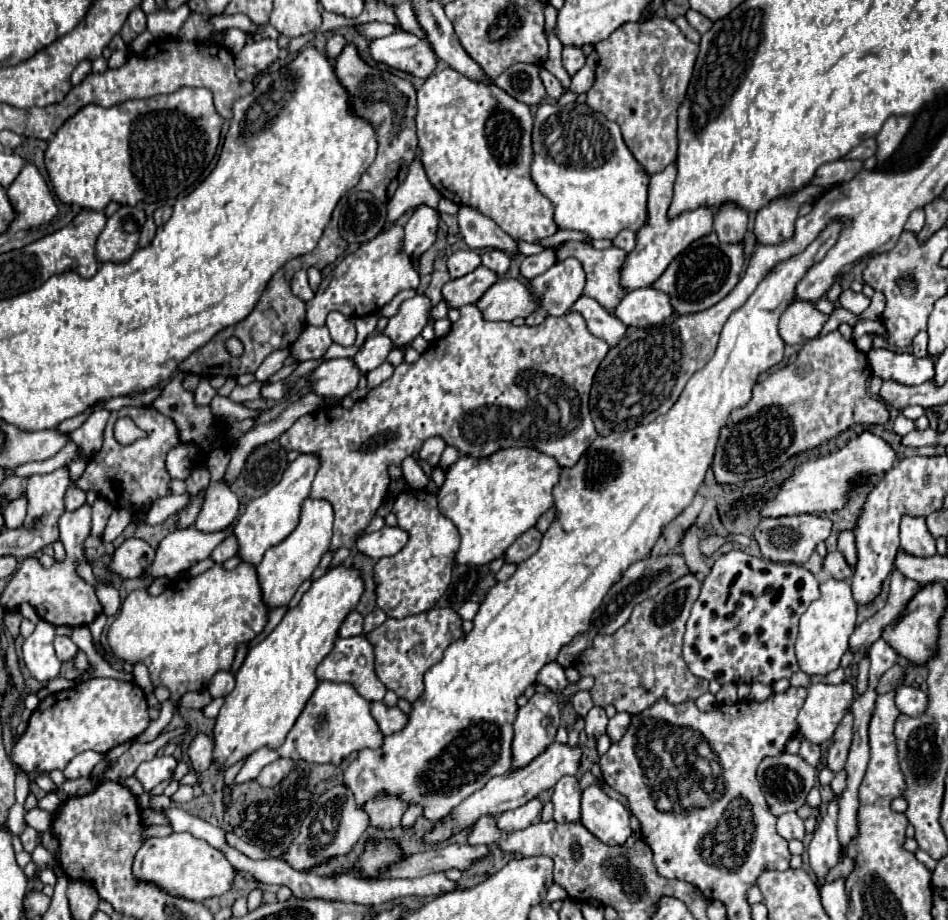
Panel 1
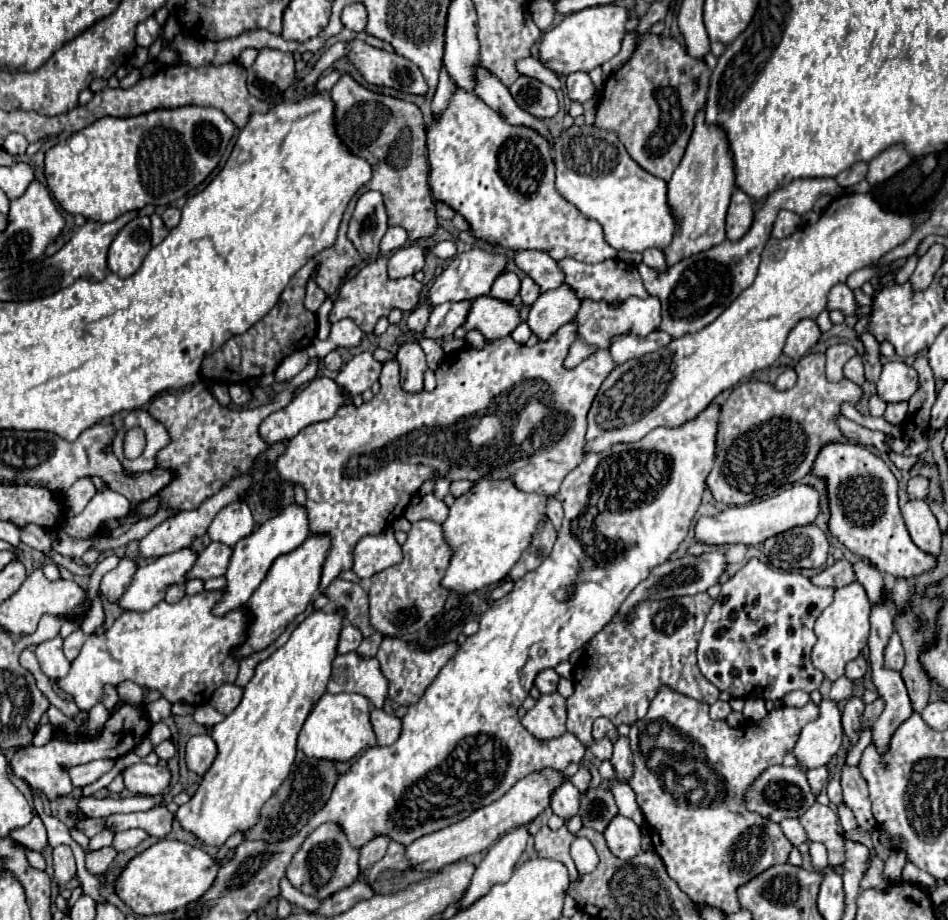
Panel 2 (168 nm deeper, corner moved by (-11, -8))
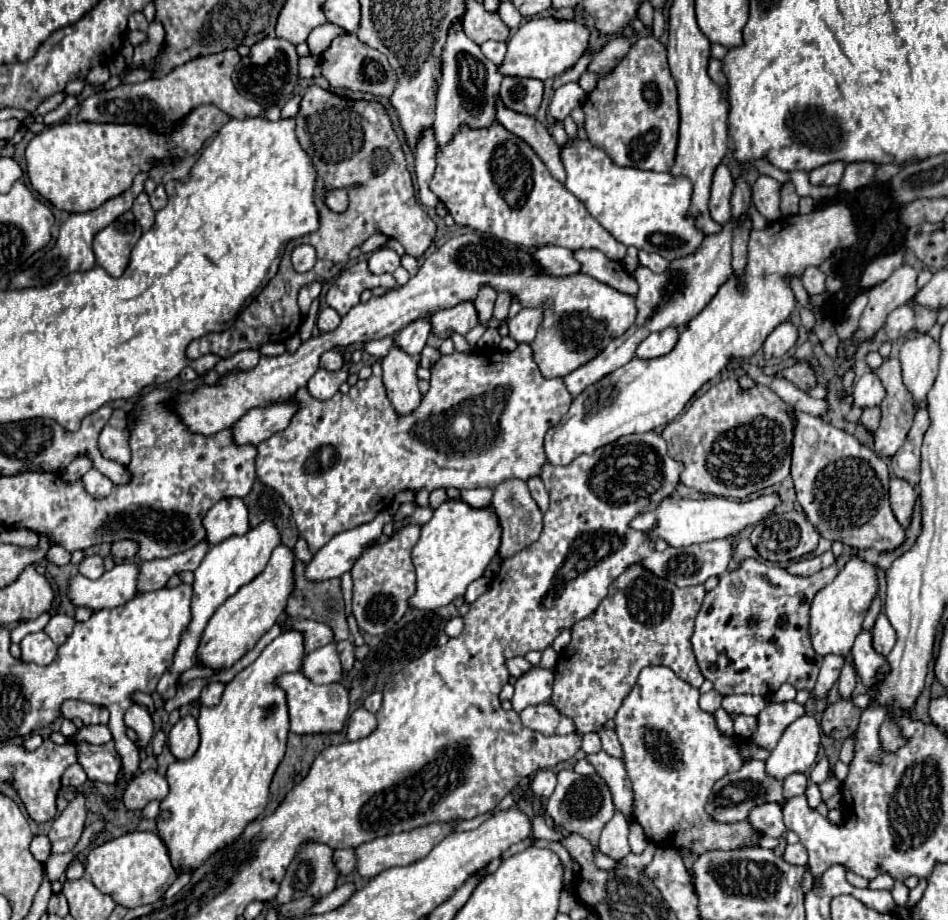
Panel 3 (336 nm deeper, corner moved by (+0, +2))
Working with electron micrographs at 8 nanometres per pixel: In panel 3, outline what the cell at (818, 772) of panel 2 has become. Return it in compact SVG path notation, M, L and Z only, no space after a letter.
M791 774L789 778L783 780L783 802L779 802L779 806L783 808L787 804L787 800L795 798L795 796L801 796L805 794L805 788L807 788L807 776L805 774Z

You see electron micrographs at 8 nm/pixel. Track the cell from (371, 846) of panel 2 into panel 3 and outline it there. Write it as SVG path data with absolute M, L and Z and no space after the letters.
M345 848L345 850L335 850L333 852L333 864L337 866L337 872L341 876L347 876L355 870L355 850Z

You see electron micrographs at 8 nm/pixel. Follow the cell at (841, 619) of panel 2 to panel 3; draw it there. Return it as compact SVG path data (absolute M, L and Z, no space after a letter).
M853 558L851 562L845 564L845 568L837 574L837 578L827 584L823 590L817 592L813 606L811 606L811 642L817 654L827 656L827 654L839 654L847 656L853 648L853 642L857 634L861 632L863 618L873 602L873 598L879 592L879 582L877 582L877 566L869 564L861 558Z

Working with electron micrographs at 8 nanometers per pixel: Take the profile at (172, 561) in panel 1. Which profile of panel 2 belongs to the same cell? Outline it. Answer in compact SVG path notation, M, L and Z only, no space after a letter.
M182 548L180 552L164 554L154 562L140 566L134 574L134 580L126 594L120 598L120 606L124 610L144 612L164 600L166 590L172 584L184 584L186 574L198 560L198 552L192 548Z

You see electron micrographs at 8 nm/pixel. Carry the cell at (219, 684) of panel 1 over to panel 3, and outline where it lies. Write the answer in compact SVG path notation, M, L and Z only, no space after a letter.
M211 682L211 684L207 684L207 686L203 688L203 692L201 692L201 696L199 696L199 702L201 702L203 706L215 706L215 704L219 704L223 690L225 690L225 684L221 684L221 682Z

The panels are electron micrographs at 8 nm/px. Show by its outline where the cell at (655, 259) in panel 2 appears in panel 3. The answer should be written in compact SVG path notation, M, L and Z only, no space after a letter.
M639 250L639 260L643 266L647 266L649 270L653 270L657 274L661 274L661 270L665 270L665 266L669 266L669 260L661 258L659 254L649 254L645 250Z

